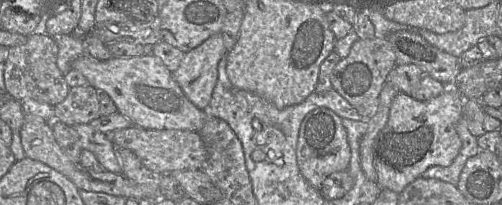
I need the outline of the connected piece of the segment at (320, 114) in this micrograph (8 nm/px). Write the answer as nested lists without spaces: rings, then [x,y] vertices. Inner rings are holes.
[[[325,107],[316,108],[304,117],[299,129],[296,159],[300,173],[311,186],[320,189],[322,182],[330,174],[347,170],[350,157],[342,118]]]

